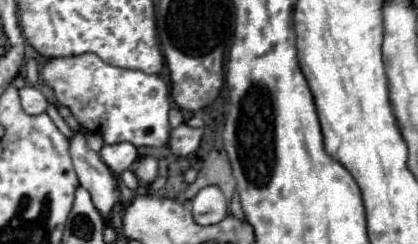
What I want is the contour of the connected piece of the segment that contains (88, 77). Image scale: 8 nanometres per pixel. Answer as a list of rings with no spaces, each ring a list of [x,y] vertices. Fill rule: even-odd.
[[[93,53],[73,57],[49,57],[41,69],[43,81],[53,89],[57,101],[67,105],[81,127],[99,133],[105,145],[127,141],[135,147],[165,147],[169,139],[169,87],[161,75],[123,69],[101,61]]]

